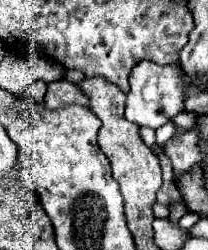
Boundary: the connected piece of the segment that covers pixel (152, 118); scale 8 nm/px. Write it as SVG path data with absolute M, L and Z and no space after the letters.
M141 62L137 64L131 74L129 74L129 84L131 90L127 94L127 104L125 104L125 116L129 122L135 122L139 126L147 128L161 128L169 120L173 120L179 112L183 112L183 80L189 82L189 76L177 68L177 64L169 66L159 66L153 62Z

